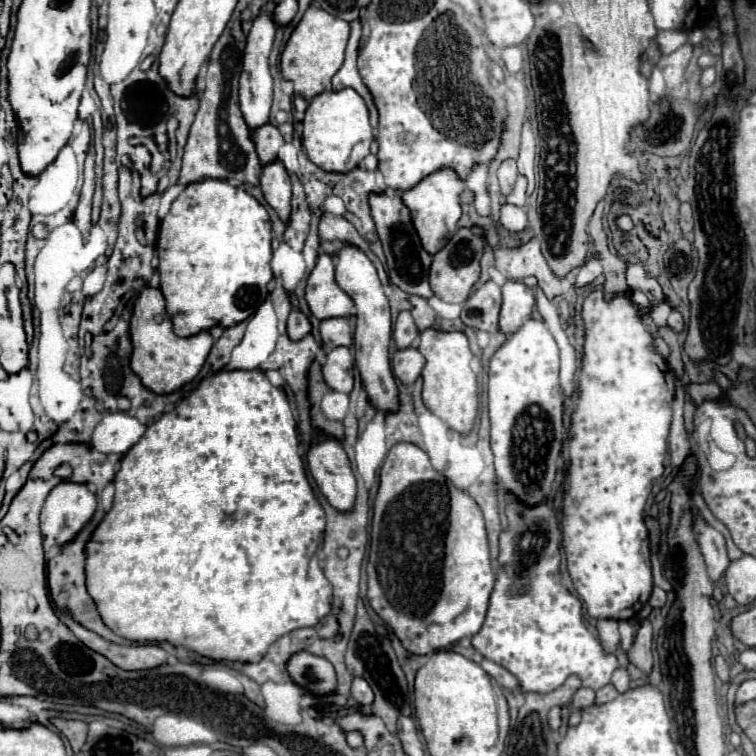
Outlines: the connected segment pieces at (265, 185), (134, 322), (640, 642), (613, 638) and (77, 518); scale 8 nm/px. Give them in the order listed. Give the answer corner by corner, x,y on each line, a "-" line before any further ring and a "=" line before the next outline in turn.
274,159
272,163
262,167
262,175
260,175
260,187
264,193
264,199
268,201
268,205
280,215
280,219
286,223
288,221
288,213
290,213
290,197
292,197
292,189
290,189
290,177
288,171
284,169
280,159
=
144,287
134,303
130,319
130,339
130,367
140,377
142,385
154,393
174,393
182,385
190,383
200,373
214,343
208,331
202,331
192,337
178,337
172,331
172,321
166,313
164,295
160,289
154,287
=
646,619
646,621
642,621
642,627
640,627
640,631
636,635
636,641
628,649
630,663
634,663
644,673
650,673
652,671
652,665
654,665
652,649
650,647
652,647
652,625
=
602,619
596,623
598,629
598,639
602,643
602,649
606,655
614,653
618,643
620,643
620,635
618,635
618,621
614,619
=
64,481
58,487
54,487
40,513
44,551
58,551
66,543
74,541
78,537
78,533
86,527
86,523
92,519
94,511
96,511
96,495
90,493
86,485

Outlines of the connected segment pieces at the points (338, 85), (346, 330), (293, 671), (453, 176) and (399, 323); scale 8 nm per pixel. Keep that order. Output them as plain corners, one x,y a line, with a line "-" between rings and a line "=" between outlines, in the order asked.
352,21
350,23
352,31
350,31
350,41
348,41
348,47
346,47
346,59
344,59
344,65
340,67
340,71
334,75
332,79
332,89
338,91
338,89
344,89
344,87
354,87
366,101
368,109
370,109
370,123
372,127
376,129
378,125
378,111
376,111
376,105
374,105
374,99
372,99
372,93
368,91
368,87
364,85
360,73
358,73
358,67
356,67
356,59
358,59
358,43
360,43
360,35
362,35
362,25
360,21
=
324,319
320,321
320,337
326,349
334,347
350,347
352,345
352,331
346,319
=
308,651
292,655
288,661
288,673
292,675
294,683
314,691
314,695
326,695
336,689
336,673
330,661
310,655
=
442,167
428,177
424,177
418,185
402,193
402,201
410,207
412,223
418,231
418,237
422,241
422,247
430,253
436,255
458,231
458,221
462,217
462,203
460,195
464,193
466,183
464,179
450,167
=
402,311
396,319
396,325
393,326
393,339
396,341
398,349
408,349
418,337
418,329
414,325
414,319
408,311

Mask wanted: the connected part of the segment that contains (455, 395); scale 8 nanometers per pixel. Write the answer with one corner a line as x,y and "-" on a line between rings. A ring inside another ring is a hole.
430,327
430,329
420,331
418,351
426,359
426,365
422,371
424,405
436,417
440,417
450,429
454,429
462,435
470,433
476,413
478,413
478,385
476,385
476,375
470,367
474,355
470,351
468,337
460,331
438,331
438,329

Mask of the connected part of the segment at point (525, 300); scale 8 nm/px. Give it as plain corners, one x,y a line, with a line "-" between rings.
506,281
502,285
502,311
500,311
500,331
506,335
520,329
520,325
530,317
534,307
534,291
520,281

